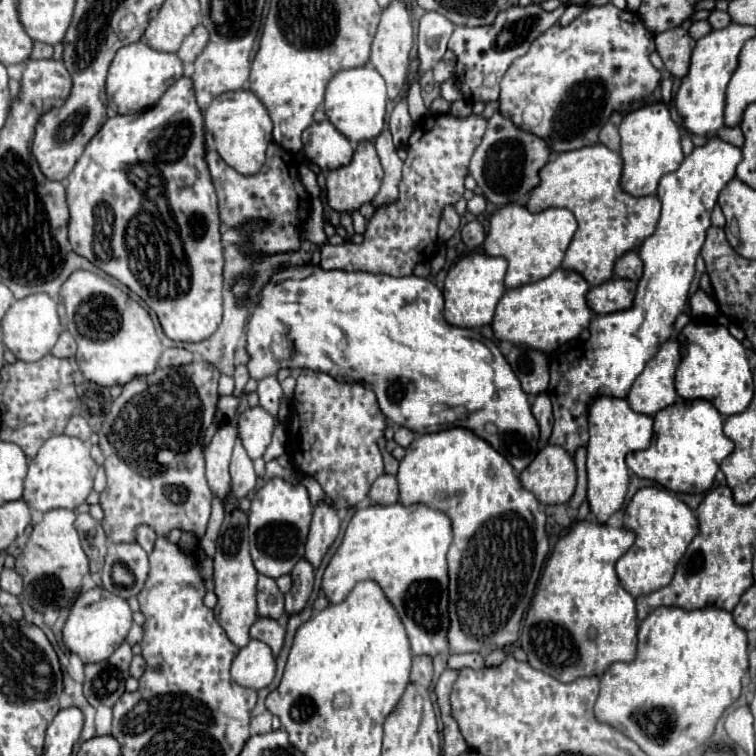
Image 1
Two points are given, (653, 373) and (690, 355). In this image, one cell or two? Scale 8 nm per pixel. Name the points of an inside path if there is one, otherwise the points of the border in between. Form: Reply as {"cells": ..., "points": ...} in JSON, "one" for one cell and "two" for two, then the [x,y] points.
{"cells":"two","points":[[675,339],[679,342],[679,351],[681,356],[681,362],[677,367],[677,372],[675,373],[674,380],[678,398]]}

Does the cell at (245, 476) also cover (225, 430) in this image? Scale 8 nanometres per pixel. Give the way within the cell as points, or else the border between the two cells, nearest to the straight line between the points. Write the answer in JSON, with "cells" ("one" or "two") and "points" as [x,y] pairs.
{"cells":"two","points":[[222,502],[225,500],[225,497],[227,496],[227,493],[230,489],[229,467],[232,459],[233,449],[238,438]]}

